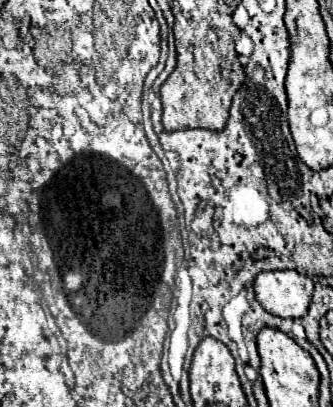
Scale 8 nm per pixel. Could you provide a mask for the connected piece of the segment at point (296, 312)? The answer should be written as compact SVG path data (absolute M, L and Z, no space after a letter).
M265 271L255 279L255 295L271 315L299 319L309 311L313 281L297 271Z

